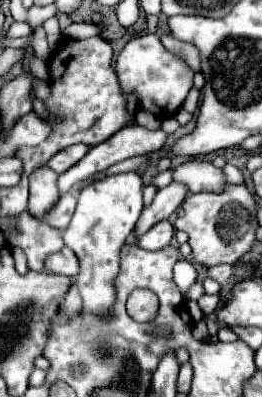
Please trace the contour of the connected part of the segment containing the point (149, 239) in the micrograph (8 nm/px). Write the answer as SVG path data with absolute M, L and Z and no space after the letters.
M161 221L157 225L153 225L143 237L139 237L139 247L143 249L151 249L151 251L157 251L157 249L163 249L171 243L173 239L173 225L169 221Z

